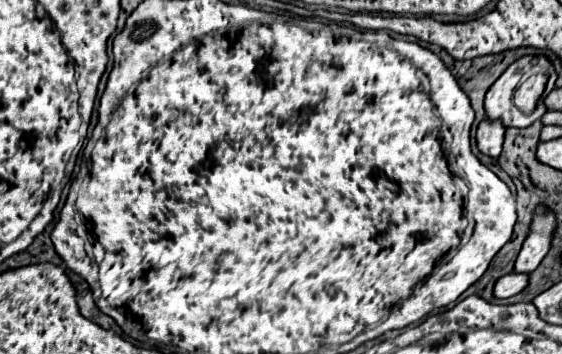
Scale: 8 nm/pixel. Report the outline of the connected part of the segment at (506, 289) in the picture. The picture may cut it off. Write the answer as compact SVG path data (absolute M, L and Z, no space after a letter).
M510 272L502 278L498 278L498 282L494 284L494 296L496 298L508 298L508 296L514 296L518 292L522 292L528 284L528 274L516 274L516 272Z

